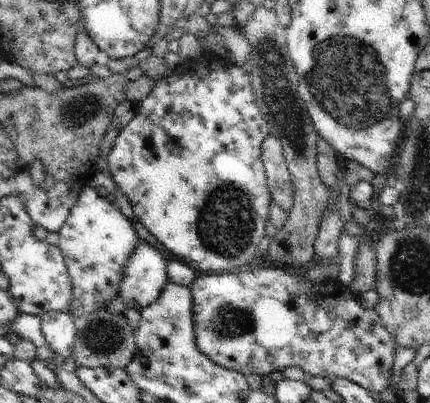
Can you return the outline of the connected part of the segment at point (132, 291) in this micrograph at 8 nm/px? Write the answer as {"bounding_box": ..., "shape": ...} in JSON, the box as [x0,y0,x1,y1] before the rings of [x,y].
{"bounding_box":[119,241,170,309],"shape":[[[140,241],[137,249],[132,253],[123,271],[123,281],[120,285],[119,295],[126,307],[145,309],[158,300],[164,287],[170,283],[167,275],[167,258],[149,243]]]}

